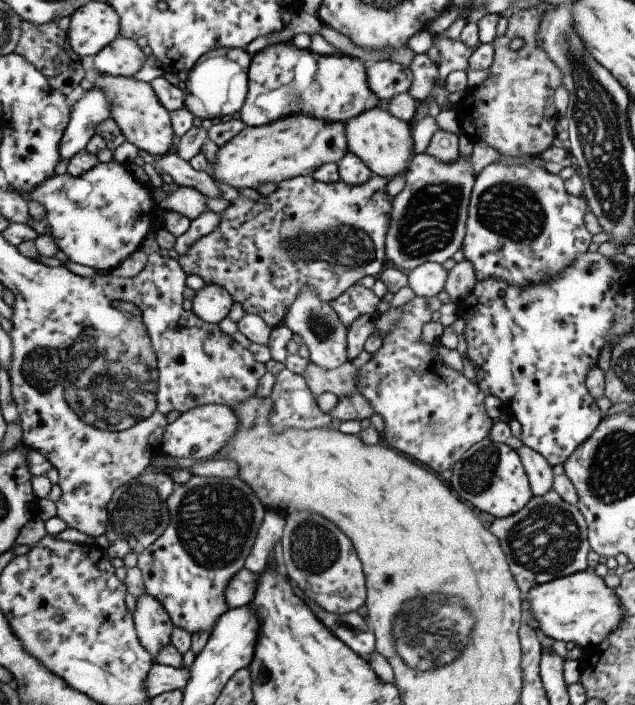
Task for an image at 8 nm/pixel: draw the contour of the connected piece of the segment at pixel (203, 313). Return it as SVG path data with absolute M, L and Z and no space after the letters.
M205 284L196 291L192 302L192 311L204 322L219 324L224 320L234 304L230 293L220 285Z

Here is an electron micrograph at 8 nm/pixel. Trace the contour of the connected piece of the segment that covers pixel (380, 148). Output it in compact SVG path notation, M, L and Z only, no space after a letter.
M386 106L368 109L358 116L348 119L344 124L348 150L359 156L360 160L368 165L374 176L390 181L407 170L413 159L412 154L416 154L413 149L411 126L406 121L392 116Z

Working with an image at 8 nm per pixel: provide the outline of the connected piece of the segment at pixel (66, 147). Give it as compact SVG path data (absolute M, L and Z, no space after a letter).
M103 89L86 91L71 112L69 125L63 130L59 144L61 160L70 160L75 154L86 148L95 135L97 124L111 116L110 105Z

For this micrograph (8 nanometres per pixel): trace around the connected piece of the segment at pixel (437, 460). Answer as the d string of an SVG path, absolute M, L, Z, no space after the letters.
M415 297L411 302L400 306L402 318L386 339L380 341L380 348L374 352L373 358L359 369L357 390L384 419L383 432L388 446L409 458L420 460L440 476L444 470L450 470L471 446L488 437L495 423L486 413L486 396L480 387L447 367L438 354L432 352L432 345L420 341L422 326L432 320L432 311L427 304L427 298Z

